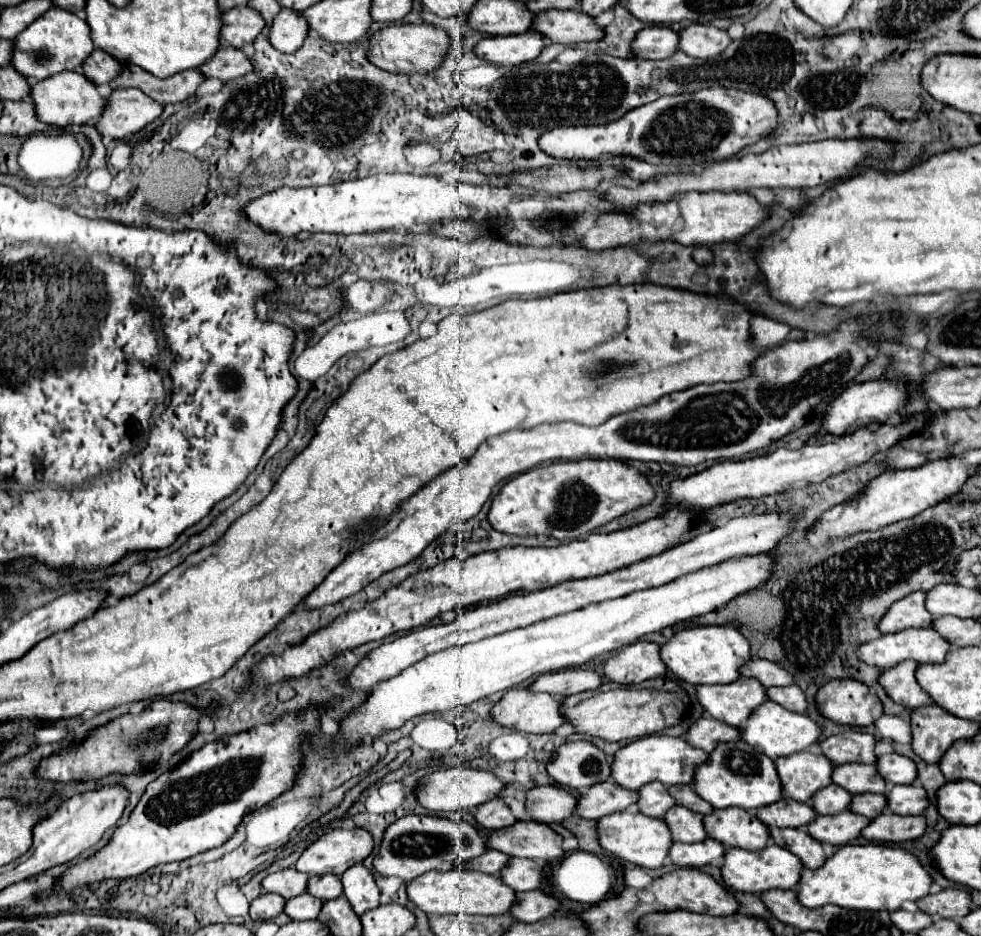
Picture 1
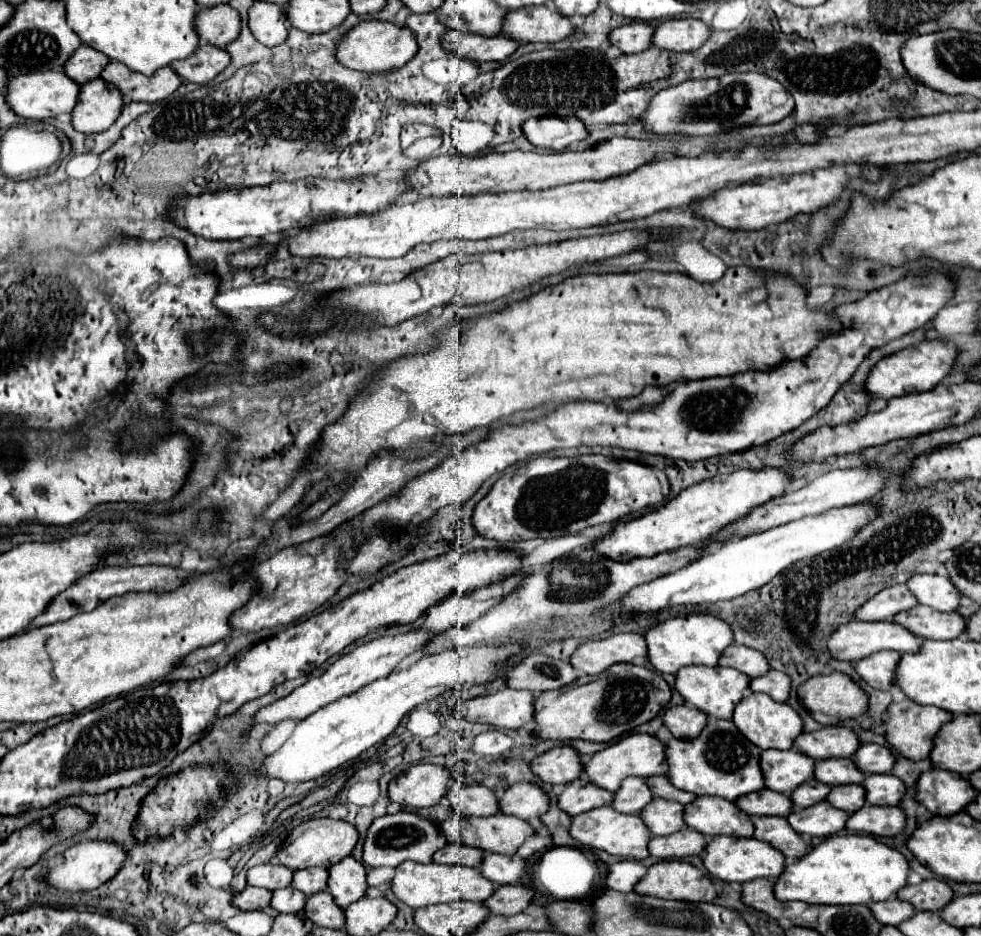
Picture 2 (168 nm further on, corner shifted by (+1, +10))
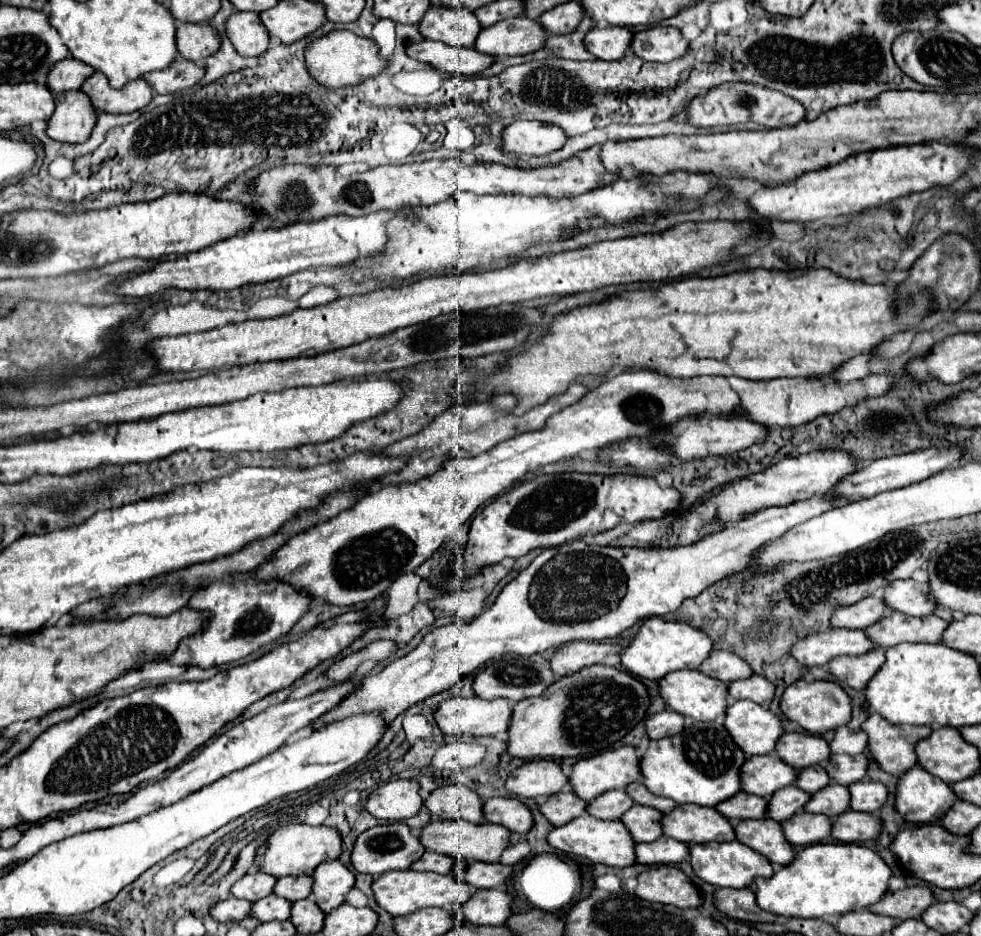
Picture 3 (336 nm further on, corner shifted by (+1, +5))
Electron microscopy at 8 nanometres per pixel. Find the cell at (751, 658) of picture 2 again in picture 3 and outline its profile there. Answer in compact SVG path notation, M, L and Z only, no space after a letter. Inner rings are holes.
M713 650L709 654L709 660L705 660L705 664L701 664L701 672L711 678L717 678L721 682L741 680L741 678L747 678L753 674L749 664L729 650Z

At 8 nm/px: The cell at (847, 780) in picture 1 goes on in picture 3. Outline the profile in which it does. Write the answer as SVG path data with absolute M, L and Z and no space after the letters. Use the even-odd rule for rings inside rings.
M815 764L815 766L799 770L797 780L795 780L795 786L801 788L803 792L809 792L809 794L819 792L827 784L831 784L831 778L827 776L827 772L825 772L825 768L821 764Z

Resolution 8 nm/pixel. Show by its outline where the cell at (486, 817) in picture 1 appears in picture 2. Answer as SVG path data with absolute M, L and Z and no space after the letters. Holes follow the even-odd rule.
M457 781L449 789L447 797L451 801L451 807L463 817L489 817L501 813L495 791L485 785L465 785Z

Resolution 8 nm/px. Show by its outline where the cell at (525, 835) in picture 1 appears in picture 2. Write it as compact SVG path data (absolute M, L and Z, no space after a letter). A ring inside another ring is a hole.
M499 813L493 817L469 817L469 819L453 815L447 821L443 821L441 827L443 827L443 833L449 837L449 841L453 841L453 843L459 841L463 845L479 847L479 849L491 851L491 853L505 853L505 855L515 853L529 837L535 835L533 827L527 821L517 819L515 815L505 815L505 813Z

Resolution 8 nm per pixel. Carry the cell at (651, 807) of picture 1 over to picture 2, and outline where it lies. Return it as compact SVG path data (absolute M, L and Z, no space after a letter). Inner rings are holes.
M629 777L623 781L619 791L615 793L613 807L623 813L639 813L651 801L653 801L653 793L649 791L645 779Z

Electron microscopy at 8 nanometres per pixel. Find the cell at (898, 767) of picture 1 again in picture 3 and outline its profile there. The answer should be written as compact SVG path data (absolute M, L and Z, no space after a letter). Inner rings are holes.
M831 754L825 770L829 778L841 786L849 786L853 782L859 782L867 776L867 756L847 756L847 754Z

